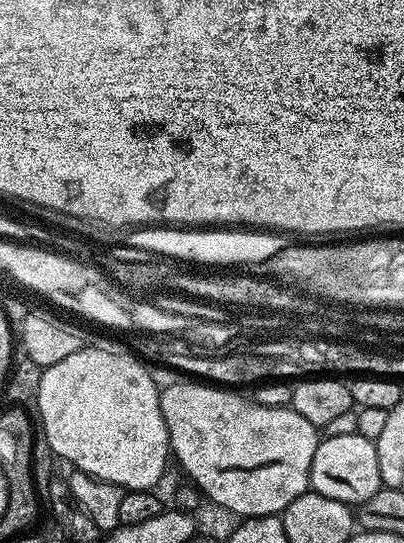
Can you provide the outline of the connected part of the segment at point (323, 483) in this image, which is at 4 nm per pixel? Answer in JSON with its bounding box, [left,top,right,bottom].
[310,432,383,506]

